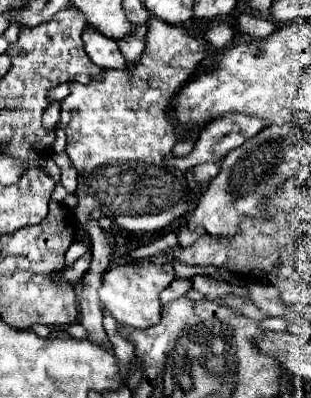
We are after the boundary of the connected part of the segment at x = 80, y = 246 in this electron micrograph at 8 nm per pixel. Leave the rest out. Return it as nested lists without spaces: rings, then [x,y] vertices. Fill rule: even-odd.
[[[75,241],[71,247],[69,247],[69,251],[67,251],[67,257],[65,257],[65,261],[67,261],[67,265],[71,265],[75,259],[79,259],[83,253],[87,253],[89,251],[89,247],[87,247],[87,243],[85,241]]]

